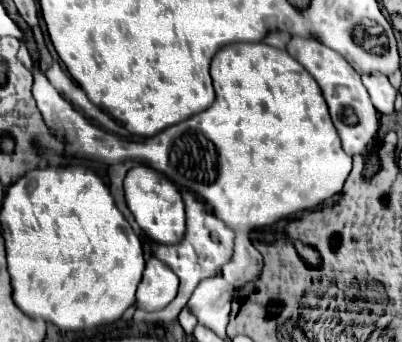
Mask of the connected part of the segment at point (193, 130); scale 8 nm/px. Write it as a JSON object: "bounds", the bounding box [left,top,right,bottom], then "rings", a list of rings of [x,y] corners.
{"bounds":[32,42,352,288],"rings":[[[264,42],[228,44],[216,52],[212,66],[210,66],[210,76],[214,82],[216,100],[208,110],[204,110],[176,126],[170,126],[170,128],[162,130],[160,134],[156,134],[148,140],[142,140],[142,142],[120,138],[112,132],[106,132],[106,130],[90,124],[78,110],[74,110],[58,94],[56,88],[50,86],[48,78],[42,72],[34,74],[32,94],[36,96],[44,124],[48,128],[50,128],[50,116],[56,116],[68,154],[72,154],[76,158],[104,162],[104,164],[136,160],[136,162],[148,164],[150,168],[162,172],[174,184],[184,186],[184,188],[196,192],[198,196],[202,196],[212,206],[214,214],[220,220],[228,222],[228,226],[232,226],[232,230],[236,230],[234,256],[222,268],[222,276],[234,288],[240,288],[240,286],[256,280],[262,270],[262,256],[252,246],[248,232],[252,232],[254,228],[260,228],[260,226],[274,224],[280,218],[286,218],[288,214],[294,214],[294,212],[300,212],[306,208],[314,208],[320,202],[324,202],[326,198],[338,194],[352,170],[352,158],[340,146],[336,128],[332,126],[332,120],[328,118],[328,106],[324,106],[320,86],[316,86],[316,80],[286,50],[278,50]]]}

